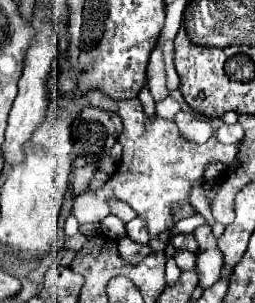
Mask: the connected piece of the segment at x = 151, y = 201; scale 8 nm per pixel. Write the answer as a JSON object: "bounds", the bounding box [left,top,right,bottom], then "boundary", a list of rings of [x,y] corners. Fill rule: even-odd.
{"bounds":[73,90,237,236],"boundary":[[[89,90],[87,102],[91,106],[111,110],[121,116],[123,132],[119,134],[119,144],[123,146],[123,158],[117,172],[111,176],[109,186],[105,186],[105,190],[99,190],[97,194],[81,194],[75,198],[73,214],[79,220],[79,224],[103,220],[109,214],[105,200],[109,196],[115,196],[127,202],[139,216],[145,216],[151,236],[161,234],[167,226],[175,224],[175,220],[171,218],[171,204],[175,200],[187,200],[191,184],[195,180],[203,180],[203,172],[207,164],[223,162],[225,166],[229,166],[237,156],[237,144],[225,146],[215,136],[211,136],[203,144],[183,140],[177,132],[175,122],[163,118],[147,118],[143,114],[139,98],[113,100],[99,90]]]}

